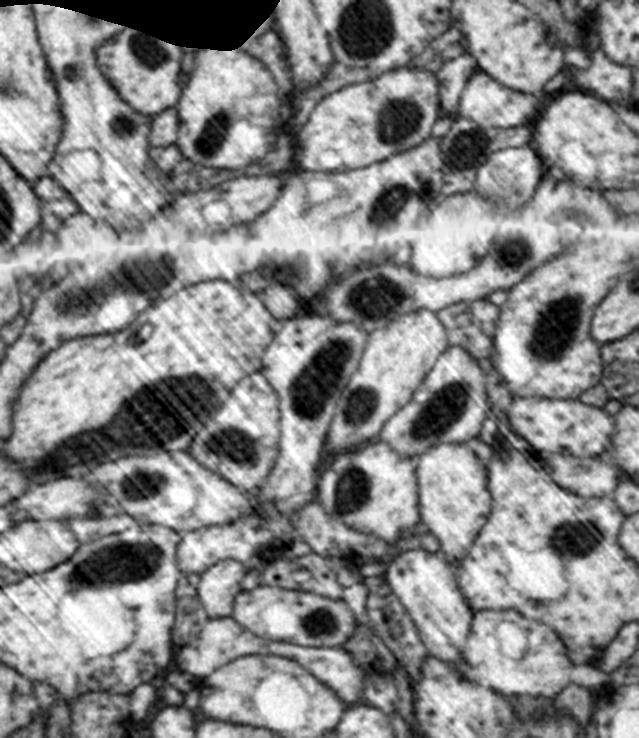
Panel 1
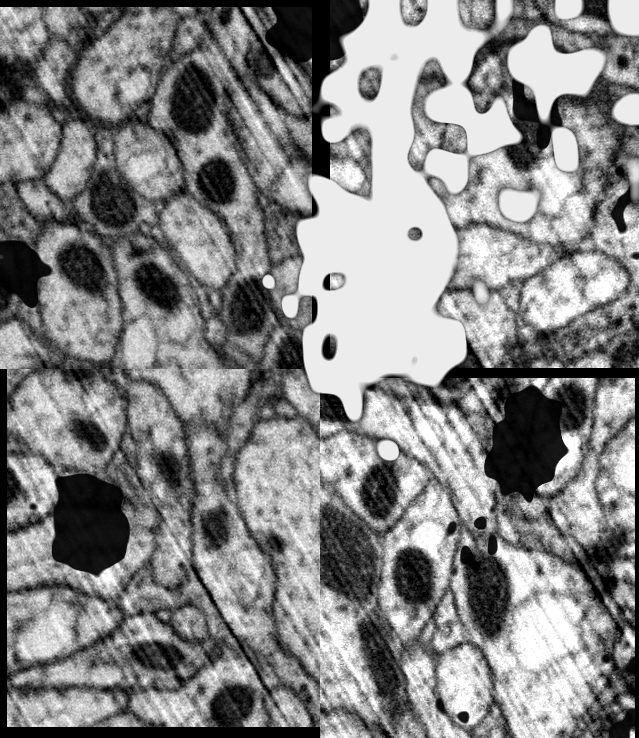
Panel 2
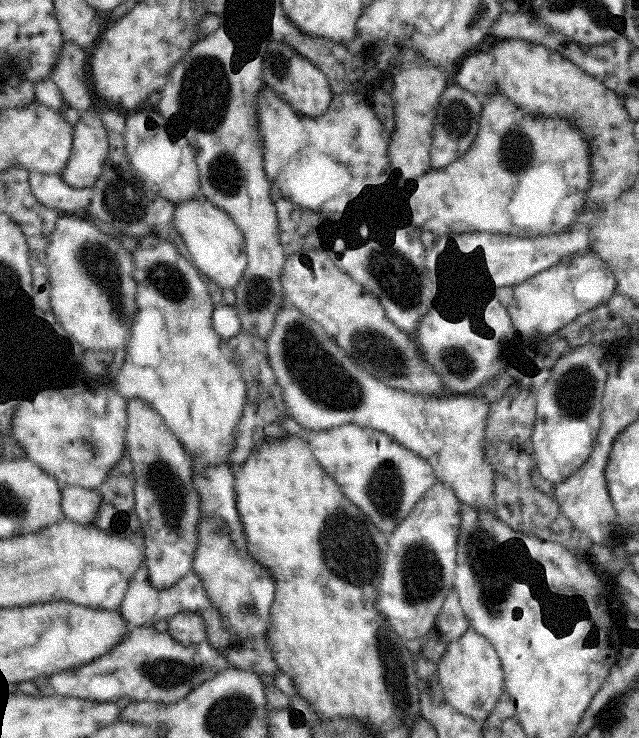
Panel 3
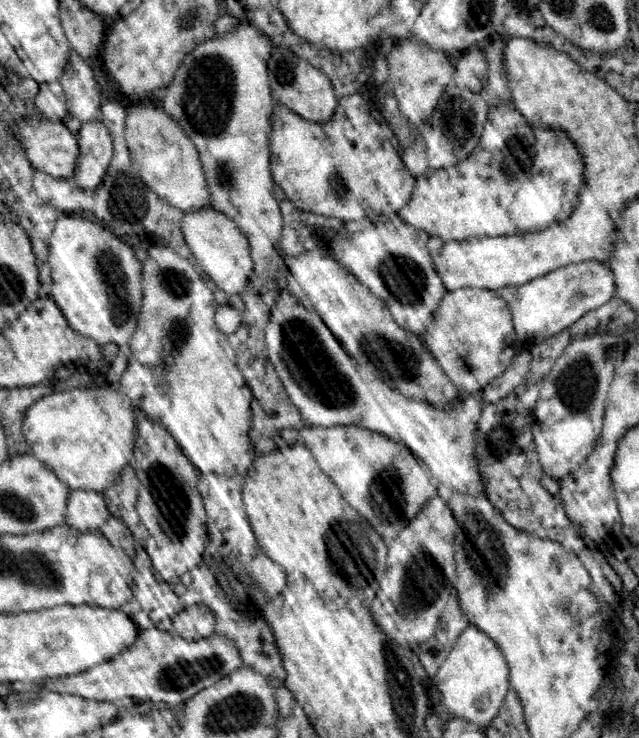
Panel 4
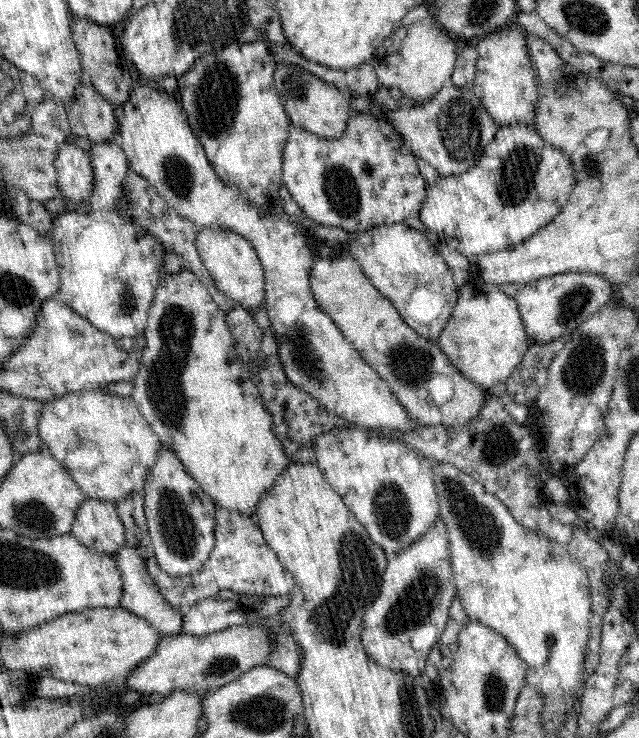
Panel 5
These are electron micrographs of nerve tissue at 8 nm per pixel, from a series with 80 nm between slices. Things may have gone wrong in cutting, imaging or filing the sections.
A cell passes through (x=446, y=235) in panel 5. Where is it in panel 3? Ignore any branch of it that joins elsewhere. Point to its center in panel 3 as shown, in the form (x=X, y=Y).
(x=472, y=195)

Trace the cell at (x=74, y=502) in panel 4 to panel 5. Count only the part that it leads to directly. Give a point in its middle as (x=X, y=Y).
(x=98, y=525)

